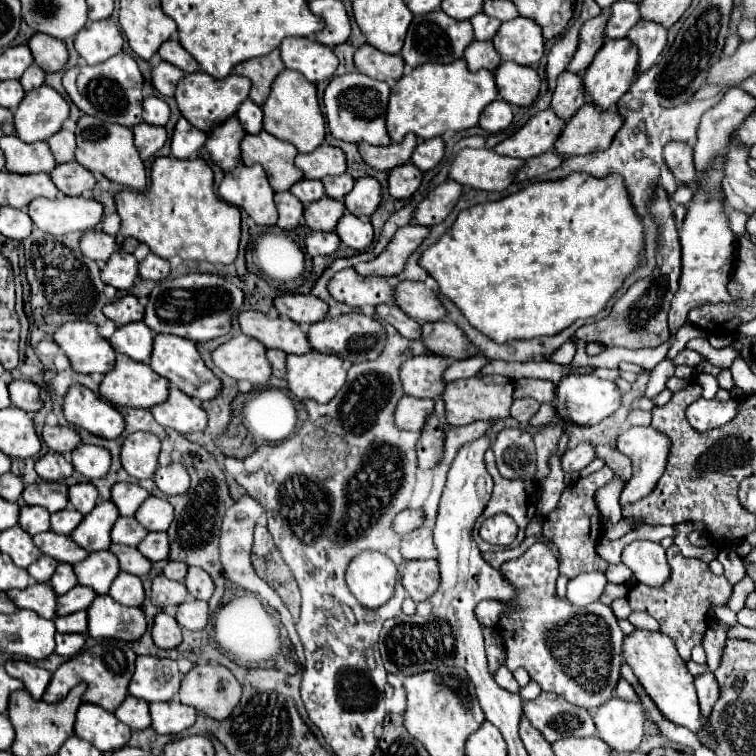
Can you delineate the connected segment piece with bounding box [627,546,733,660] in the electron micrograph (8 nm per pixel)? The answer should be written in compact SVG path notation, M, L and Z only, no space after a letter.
M671 546L667 550L667 562L671 568L671 576L663 586L653 588L645 584L635 584L629 590L627 600L629 600L631 610L651 614L661 624L661 632L667 634L675 642L679 656L683 660L689 660L691 648L701 644L703 634L707 630L709 608L715 604L725 604L733 592L733 586L727 582L725 576L715 576L703 560L683 558L677 546Z

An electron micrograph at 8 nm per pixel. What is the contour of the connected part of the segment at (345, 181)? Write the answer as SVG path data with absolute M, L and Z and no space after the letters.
M339 174L339 176L325 176L323 180L323 186L325 186L325 194L329 198L335 198L335 200L343 200L345 194L353 188L353 178L349 174Z

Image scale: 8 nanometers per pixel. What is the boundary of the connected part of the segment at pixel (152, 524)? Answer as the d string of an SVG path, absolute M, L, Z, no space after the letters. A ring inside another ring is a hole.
M149 496L135 512L135 518L149 532L165 532L169 528L169 524L173 522L173 510L167 500L157 498L157 496Z

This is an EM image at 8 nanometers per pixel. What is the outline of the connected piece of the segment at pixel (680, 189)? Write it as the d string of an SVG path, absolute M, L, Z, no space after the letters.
M677 182L677 190L673 192L671 196L677 204L689 204L693 200L693 188L689 184L683 184L683 182Z

